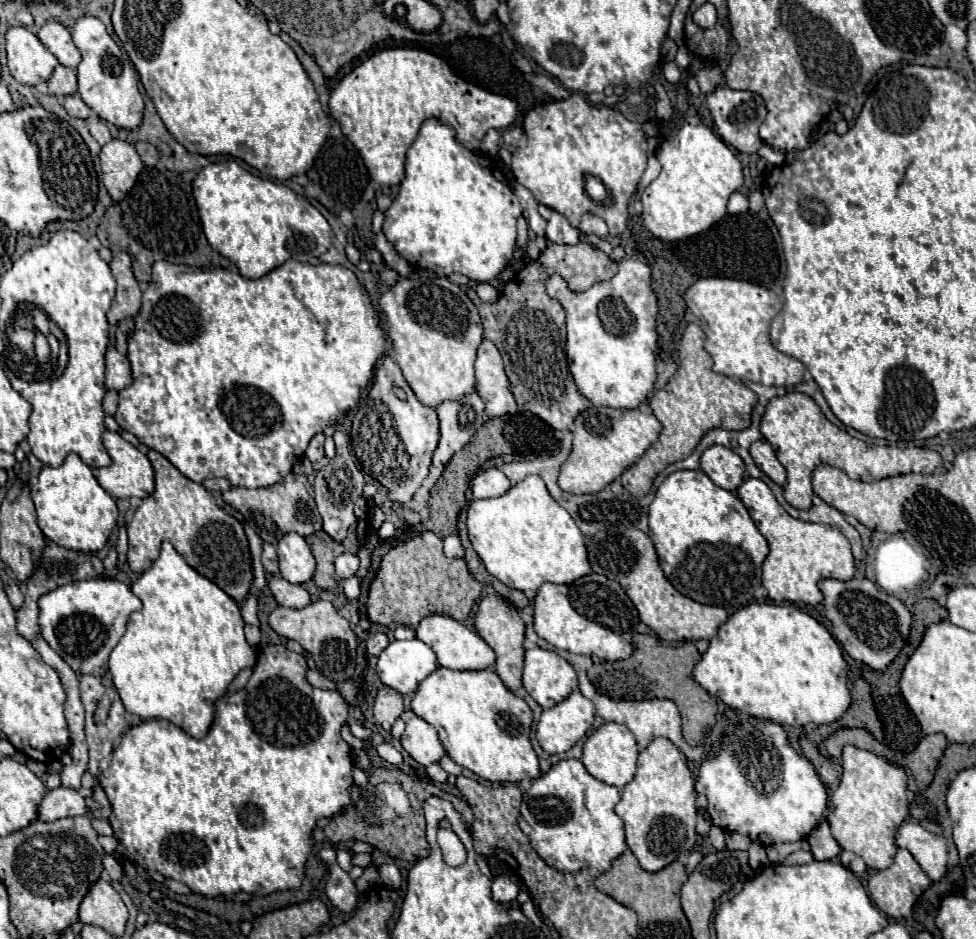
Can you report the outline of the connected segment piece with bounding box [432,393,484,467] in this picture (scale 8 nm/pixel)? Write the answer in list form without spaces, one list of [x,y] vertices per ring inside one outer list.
[[[472,393],[472,395],[458,399],[458,401],[444,401],[436,411],[438,411],[438,417],[440,417],[440,441],[438,441],[438,447],[434,451],[432,465],[444,467],[452,459],[452,455],[456,451],[460,451],[472,439],[476,429],[484,425],[484,403],[478,397],[478,393]]]

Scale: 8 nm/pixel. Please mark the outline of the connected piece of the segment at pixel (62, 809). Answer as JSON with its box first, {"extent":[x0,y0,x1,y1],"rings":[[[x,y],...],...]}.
{"extent":[38,787,88,821],"rings":[[[58,787],[54,791],[48,791],[44,801],[40,803],[38,821],[56,821],[60,817],[86,815],[86,813],[88,813],[88,807],[84,797],[78,793],[78,789]]]}

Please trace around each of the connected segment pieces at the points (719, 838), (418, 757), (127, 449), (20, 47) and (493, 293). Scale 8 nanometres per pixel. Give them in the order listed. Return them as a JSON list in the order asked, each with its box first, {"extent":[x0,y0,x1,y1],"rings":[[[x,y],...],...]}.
[{"extent":[708,826,725,850],"rings":[[[712,826],[710,828],[708,838],[711,842],[711,844],[717,849],[717,850],[722,850],[725,848],[725,832],[716,827]]]},{"extent":[400,715,446,765],"rings":[[[410,715],[406,719],[406,729],[400,743],[408,751],[408,755],[420,765],[438,763],[440,757],[446,753],[436,729],[416,715]]]},{"extent":[96,431,154,499],"rings":[[[114,431],[102,435],[104,447],[112,457],[110,467],[98,469],[96,479],[114,499],[144,499],[154,493],[154,469],[144,453]]]},{"extent":[6,27,58,85],"rings":[[[12,27],[6,33],[8,69],[16,81],[38,85],[48,81],[58,59],[40,43],[40,39],[24,27]]]},{"extent":[476,283,498,303],"rings":[[[478,283],[476,293],[478,293],[478,297],[480,297],[484,303],[494,303],[494,301],[498,299],[498,291],[496,291],[496,287],[492,287],[490,283]]]}]

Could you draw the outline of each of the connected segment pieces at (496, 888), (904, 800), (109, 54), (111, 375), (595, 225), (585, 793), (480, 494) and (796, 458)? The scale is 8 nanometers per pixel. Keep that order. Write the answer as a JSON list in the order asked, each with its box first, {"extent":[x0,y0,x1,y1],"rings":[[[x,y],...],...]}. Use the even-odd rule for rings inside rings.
[{"extent":[492,875,518,903],"rings":[[[498,875],[494,877],[492,881],[492,897],[500,903],[508,903],[508,901],[514,901],[518,895],[518,885],[506,877],[506,875]]]},{"extent":[828,745,908,869],"rings":[[[854,745],[844,747],[842,769],[842,781],[828,803],[832,835],[842,849],[860,855],[870,869],[886,869],[892,865],[892,857],[896,855],[894,835],[908,817],[908,775],[902,767]]]},{"extent":[70,15,144,131],"rings":[[[84,15],[70,29],[76,47],[82,51],[82,61],[78,65],[78,93],[82,101],[104,121],[116,125],[118,129],[136,131],[142,121],[144,101],[138,91],[138,73],[128,57],[114,39],[108,35],[104,23],[96,17]]]},{"extent":[106,347,132,389],"rings":[[[108,347],[106,351],[106,387],[108,389],[124,389],[132,383],[132,369],[126,355]]]},{"extent":[578,213,608,237],"rings":[[[586,213],[586,215],[582,215],[578,229],[580,229],[584,235],[608,237],[608,227],[606,227],[606,223],[604,223],[600,217],[592,215],[592,213]]]},{"extent":[520,759,628,873],"rings":[[[564,759],[532,781],[520,805],[520,829],[530,837],[534,851],[554,869],[574,873],[592,869],[604,873],[628,845],[624,821],[614,813],[620,791],[594,779],[582,761]]]},{"extent":[472,467,512,499],"rings":[[[496,467],[480,471],[472,479],[472,495],[474,499],[488,499],[488,497],[500,497],[512,487],[512,481]]]},{"extent":[760,393,942,509],"rings":[[[786,393],[784,397],[774,397],[762,417],[760,431],[764,439],[774,447],[778,461],[788,471],[784,497],[796,509],[812,507],[812,471],[822,463],[846,471],[846,475],[856,481],[878,481],[904,473],[934,473],[938,467],[942,467],[942,457],[936,451],[917,447],[913,442],[909,442],[903,450],[897,446],[870,447],[868,443],[830,423],[814,399],[804,393]]]}]

